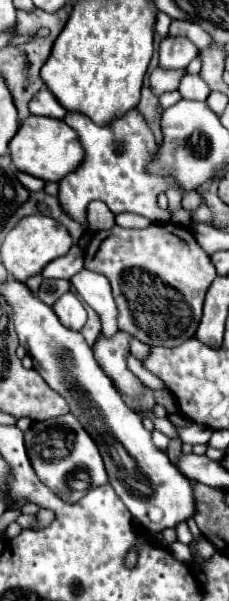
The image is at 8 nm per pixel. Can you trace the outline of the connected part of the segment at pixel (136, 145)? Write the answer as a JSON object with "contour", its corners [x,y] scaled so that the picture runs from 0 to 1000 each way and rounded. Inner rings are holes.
{"contour":[[[598,183],[555,186],[476,210],[424,210],[380,193],[336,186],[301,186],[284,203],[336,220],[371,253],[345,280],[258,303],[258,336],[310,363],[371,369],[380,339],[397,333],[441,333],[493,356],[581,353],[642,359],[677,373],[721,373],[747,366],[738,351],[694,346],[686,339],[686,326],[729,316],[729,300],[668,296],[633,286],[633,273],[677,256],[686,236]]]}

